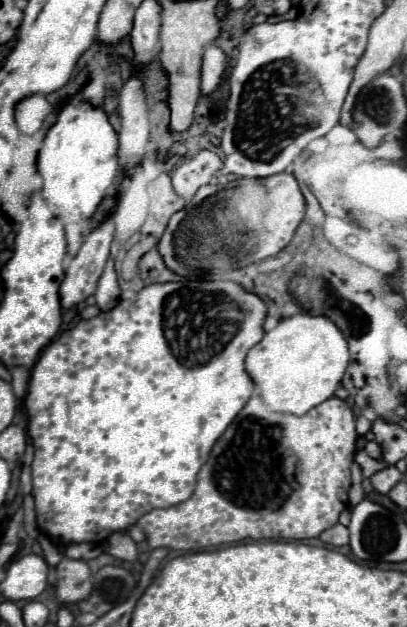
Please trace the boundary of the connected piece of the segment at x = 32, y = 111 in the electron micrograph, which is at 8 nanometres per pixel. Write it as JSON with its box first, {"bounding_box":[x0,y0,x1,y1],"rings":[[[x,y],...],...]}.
{"bounding_box":[16,94,52,134],"rings":[[[34,94],[32,98],[24,98],[16,106],[16,124],[22,134],[34,134],[42,128],[44,120],[52,112],[52,104],[42,94]]]}

